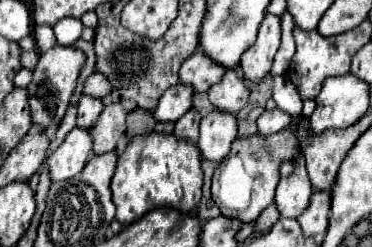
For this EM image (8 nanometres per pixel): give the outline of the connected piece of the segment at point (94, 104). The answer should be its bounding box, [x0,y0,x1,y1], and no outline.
[77,94,103,128]

